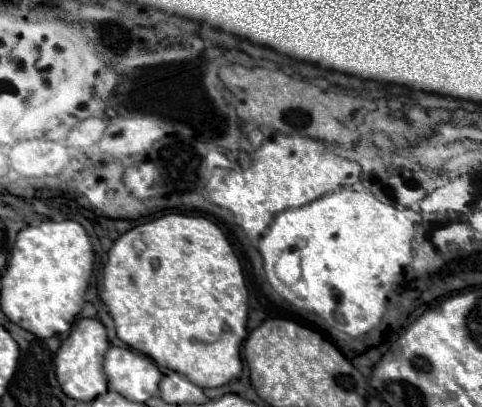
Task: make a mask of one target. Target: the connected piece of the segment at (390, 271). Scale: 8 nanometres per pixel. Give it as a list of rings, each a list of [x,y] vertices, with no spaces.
[[[341,189],[323,195],[309,205],[281,211],[275,217],[269,231],[261,237],[259,251],[265,263],[267,279],[281,297],[285,297],[295,307],[325,317],[325,321],[331,327],[351,337],[359,337],[381,321],[381,315],[385,313],[387,293],[391,291],[391,283],[413,259],[411,241],[415,225],[419,221],[421,213],[415,213],[411,209],[399,211],[393,205],[381,203],[371,193]]]

